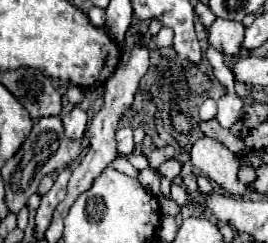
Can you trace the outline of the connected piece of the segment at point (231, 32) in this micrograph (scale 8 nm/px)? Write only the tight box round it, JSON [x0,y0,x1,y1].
[207,18,245,56]

